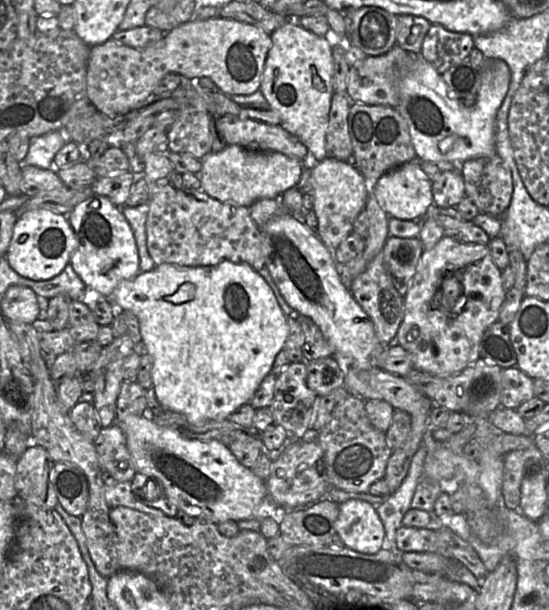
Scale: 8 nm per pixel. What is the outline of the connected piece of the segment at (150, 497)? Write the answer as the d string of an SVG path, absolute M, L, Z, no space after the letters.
M137 472L131 481L131 489L133 495L145 505L157 508L167 516L176 518L179 509L168 499L159 479Z

